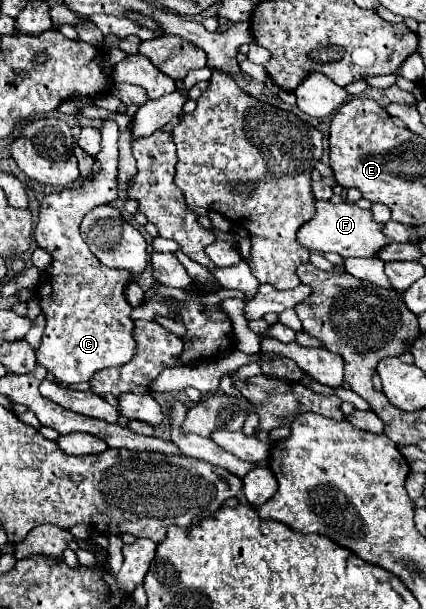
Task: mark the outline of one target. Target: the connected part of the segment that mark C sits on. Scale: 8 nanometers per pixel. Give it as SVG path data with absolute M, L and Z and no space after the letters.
M104 120L102 124L102 152L96 156L102 174L94 174L90 180L86 180L82 186L64 188L60 192L48 194L42 200L40 206L40 218L34 228L34 238L40 248L48 250L54 258L52 266L42 272L40 284L36 286L36 292L40 294L40 306L46 314L46 330L42 334L42 342L36 348L36 360L42 364L48 372L56 376L56 380L64 384L78 384L86 382L96 370L110 368L110 366L122 366L126 364L132 354L136 352L136 342L132 338L132 306L126 302L124 288L130 282L130 272L124 272L120 268L108 268L104 266L88 248L88 244L80 236L80 222L82 218L100 204L110 204L116 198L116 164L118 164L118 126L112 120Z

